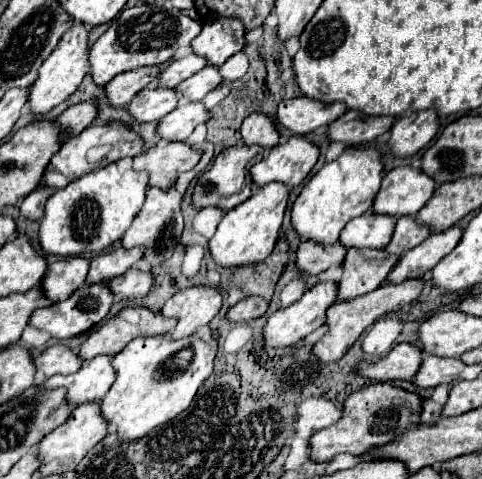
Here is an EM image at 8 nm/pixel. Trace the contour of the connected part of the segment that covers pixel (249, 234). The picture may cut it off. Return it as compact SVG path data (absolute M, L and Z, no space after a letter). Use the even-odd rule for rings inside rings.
M270 182L266 186L260 186L246 202L228 210L216 234L210 240L210 252L214 262L232 268L232 266L264 260L274 250L274 244L278 240L288 198L290 198L290 190L286 188L286 184Z

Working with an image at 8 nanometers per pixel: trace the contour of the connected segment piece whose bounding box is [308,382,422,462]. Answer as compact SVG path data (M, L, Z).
M376 382L376 384L366 386L366 388L360 388L344 400L342 418L336 424L312 434L308 458L312 462L328 462L336 454L348 452L348 454L360 456L370 448L384 446L396 434L402 434L408 430L408 422L410 422L412 412L418 414L420 408L422 408L422 400L416 394L410 394L410 392L396 388L392 384Z

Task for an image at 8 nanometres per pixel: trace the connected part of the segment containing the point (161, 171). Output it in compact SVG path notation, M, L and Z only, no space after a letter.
M166 142L166 146L154 146L134 158L132 168L150 172L150 186L170 188L182 172L192 170L202 156L202 150L192 148L186 142Z

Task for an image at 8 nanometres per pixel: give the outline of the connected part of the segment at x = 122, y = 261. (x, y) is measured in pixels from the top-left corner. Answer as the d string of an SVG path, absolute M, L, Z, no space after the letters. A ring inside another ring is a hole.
M116 248L112 252L106 254L98 254L96 258L92 258L90 262L90 272L86 282L94 284L94 282L104 282L110 278L116 278L120 274L124 274L128 268L132 268L144 254L144 248Z

